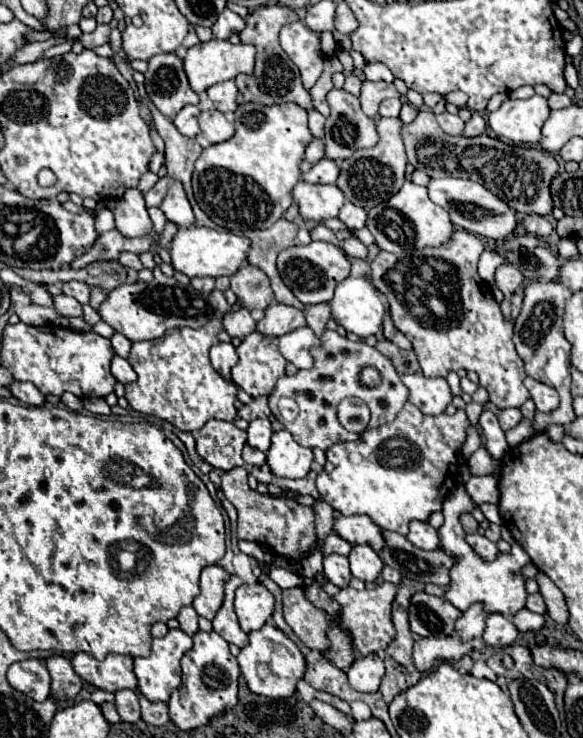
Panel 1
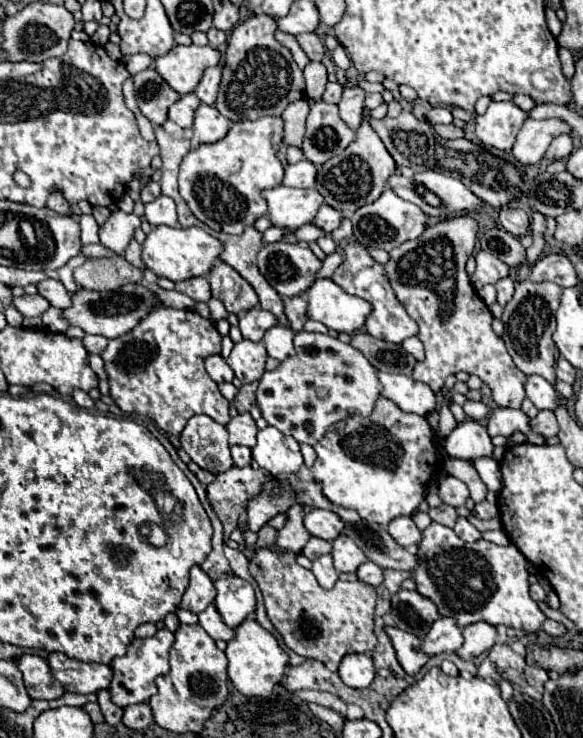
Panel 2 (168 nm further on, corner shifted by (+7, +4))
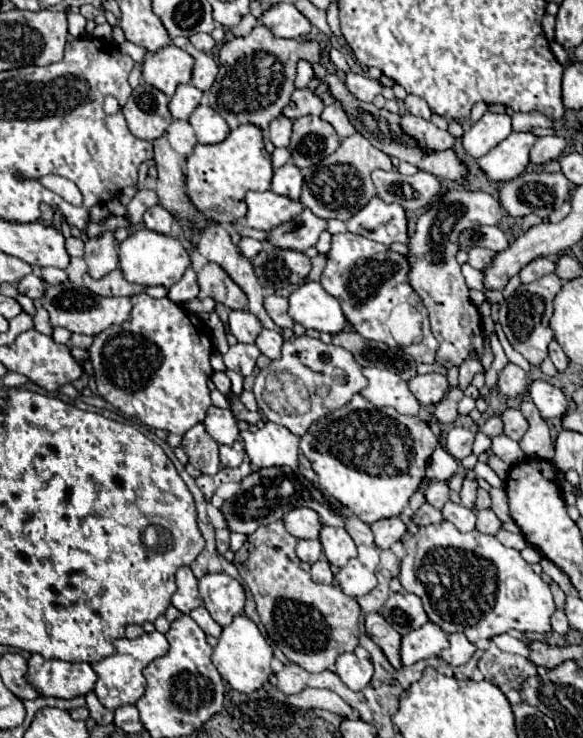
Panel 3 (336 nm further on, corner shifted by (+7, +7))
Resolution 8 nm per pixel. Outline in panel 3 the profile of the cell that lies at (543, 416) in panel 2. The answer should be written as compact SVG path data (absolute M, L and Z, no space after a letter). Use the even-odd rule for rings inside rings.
M507 409L503 415L501 415L501 419L503 419L503 433L509 437L509 439L513 439L513 441L519 441L523 435L525 435L525 431L527 431L527 421L525 421L525 417L521 415L521 411L517 411L517 409Z

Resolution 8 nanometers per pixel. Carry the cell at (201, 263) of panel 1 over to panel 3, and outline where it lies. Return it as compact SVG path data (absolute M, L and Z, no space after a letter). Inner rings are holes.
M139 229L131 237L127 237L119 247L119 269L125 275L125 281L137 283L137 285L163 285L171 287L177 283L185 269L191 265L189 251L183 247L179 239L173 239L169 235L161 235L149 229Z

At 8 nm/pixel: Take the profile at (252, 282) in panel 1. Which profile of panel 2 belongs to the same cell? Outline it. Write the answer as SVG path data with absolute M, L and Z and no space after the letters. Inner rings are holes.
M217 260L213 270L209 272L209 284L213 296L219 298L231 314L247 312L259 304L253 286L249 286L249 282L245 282L245 278L237 274L237 270L221 260Z

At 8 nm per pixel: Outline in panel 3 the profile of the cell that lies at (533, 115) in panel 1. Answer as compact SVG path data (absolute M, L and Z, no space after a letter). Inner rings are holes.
M487 111L473 127L463 133L463 147L471 157L481 157L511 133L511 117L507 113Z

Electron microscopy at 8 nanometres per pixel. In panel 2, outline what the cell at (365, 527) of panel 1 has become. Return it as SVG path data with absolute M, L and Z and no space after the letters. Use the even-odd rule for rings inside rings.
M311 510L305 514L305 528L311 536L333 542L333 538L341 534L341 518L337 518L331 510Z

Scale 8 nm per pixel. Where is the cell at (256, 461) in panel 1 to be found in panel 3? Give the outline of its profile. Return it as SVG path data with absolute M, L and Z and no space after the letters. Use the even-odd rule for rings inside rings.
M239 441L233 445L219 445L219 455L221 455L221 467L233 469L239 467L241 461L245 459L245 449Z

